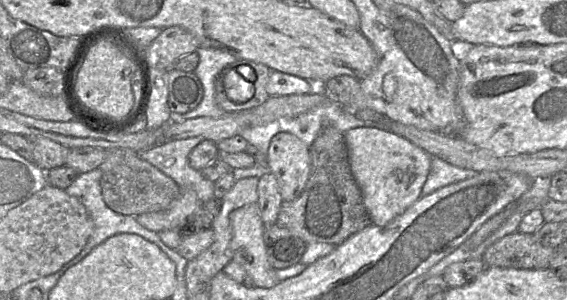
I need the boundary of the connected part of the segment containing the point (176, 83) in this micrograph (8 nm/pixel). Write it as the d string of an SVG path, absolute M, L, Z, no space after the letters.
M170 68L164 79L168 88L168 107L173 116L195 109L203 98L203 86L194 72Z

